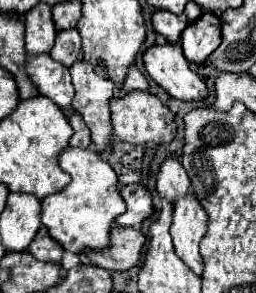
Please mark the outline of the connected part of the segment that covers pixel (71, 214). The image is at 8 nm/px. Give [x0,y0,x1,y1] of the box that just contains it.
[42,147,126,257]

